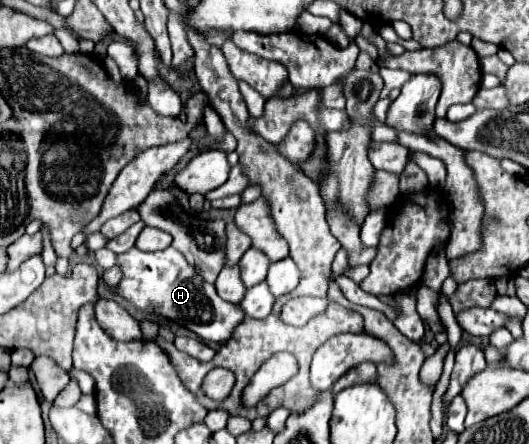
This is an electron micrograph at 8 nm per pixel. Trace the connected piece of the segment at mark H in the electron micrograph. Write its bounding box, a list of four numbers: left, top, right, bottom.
[115,246,245,342]

